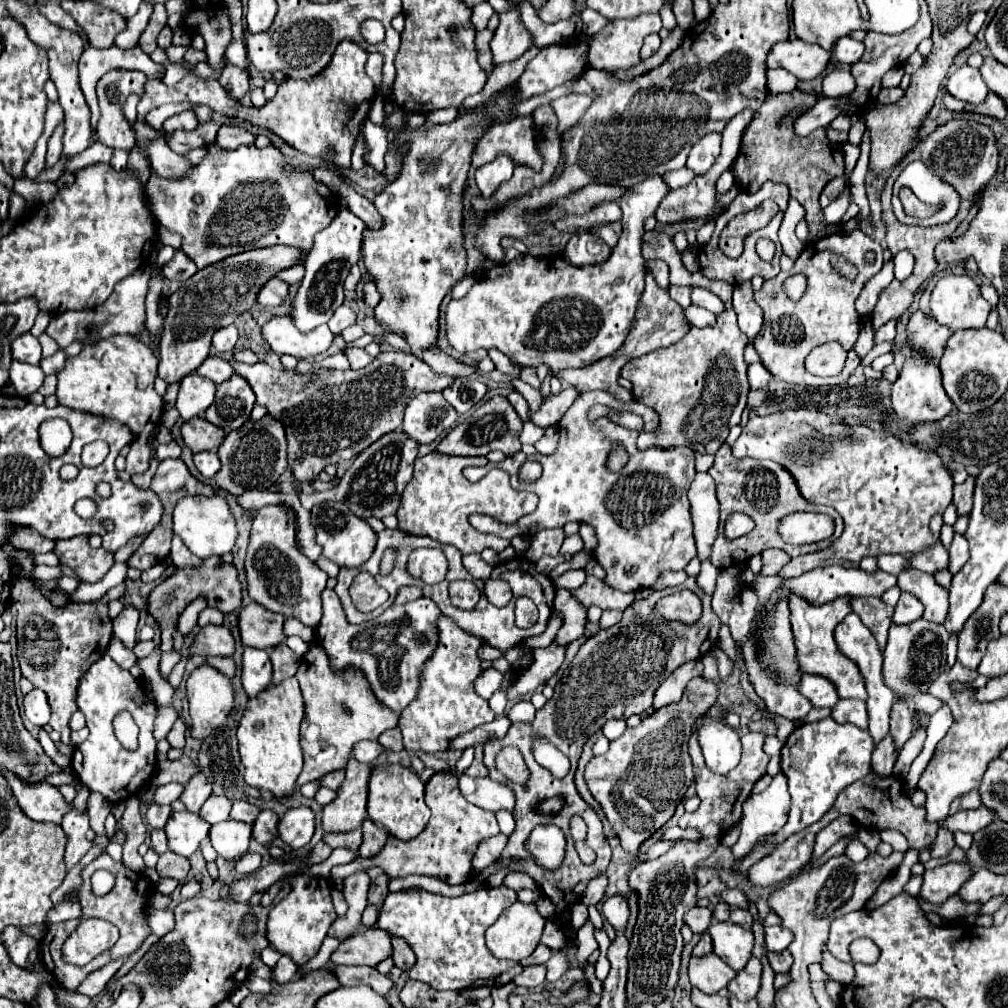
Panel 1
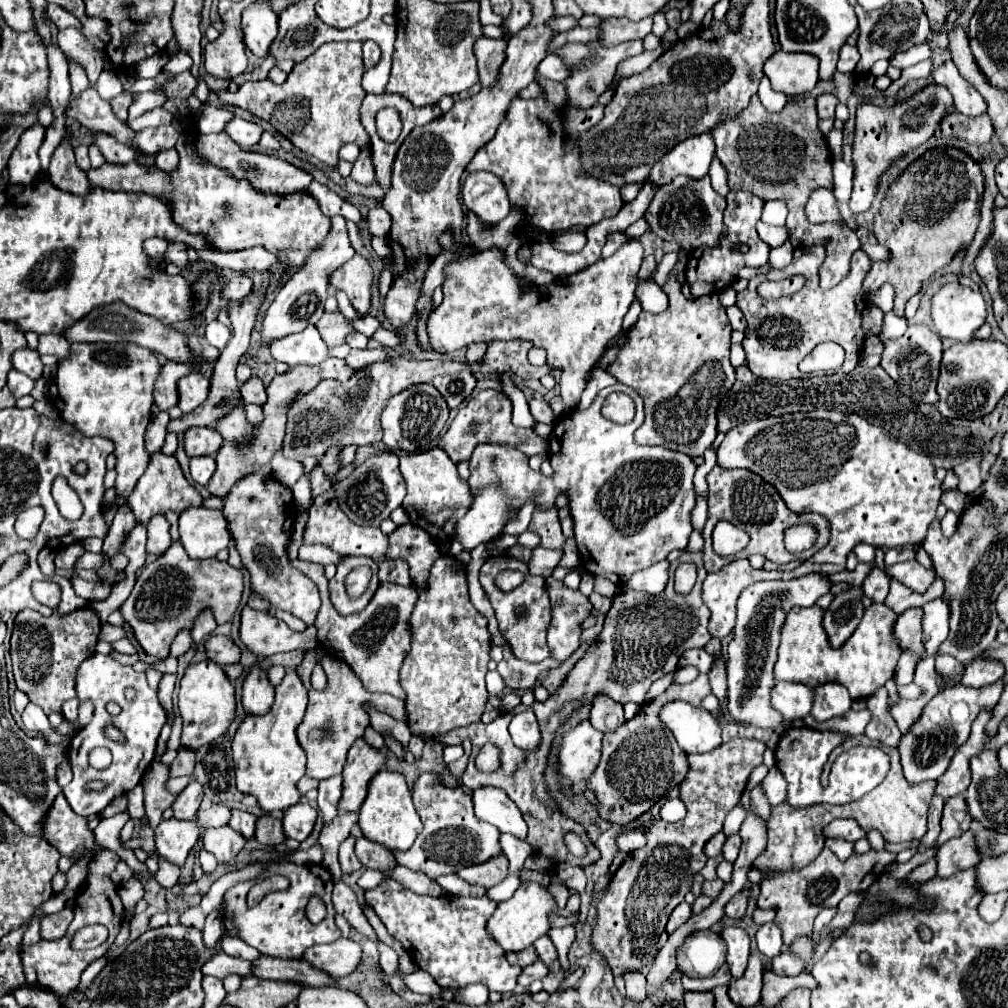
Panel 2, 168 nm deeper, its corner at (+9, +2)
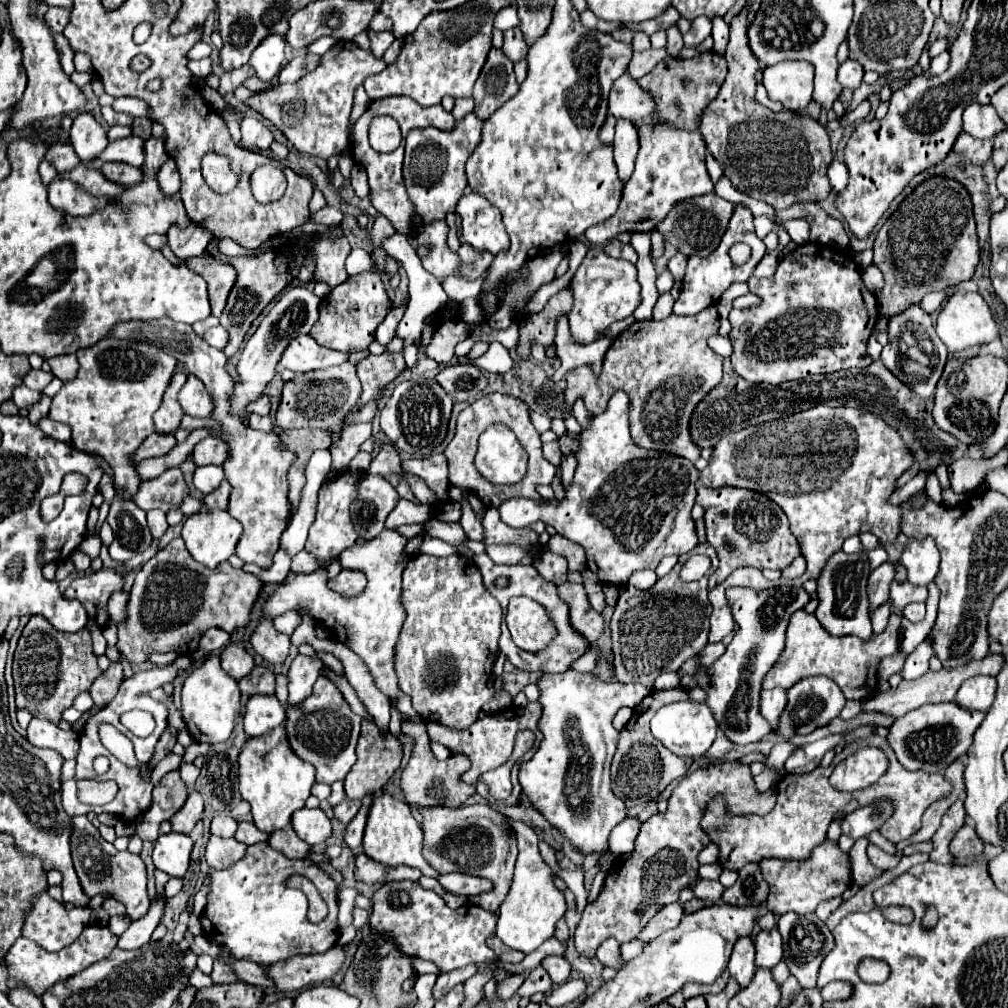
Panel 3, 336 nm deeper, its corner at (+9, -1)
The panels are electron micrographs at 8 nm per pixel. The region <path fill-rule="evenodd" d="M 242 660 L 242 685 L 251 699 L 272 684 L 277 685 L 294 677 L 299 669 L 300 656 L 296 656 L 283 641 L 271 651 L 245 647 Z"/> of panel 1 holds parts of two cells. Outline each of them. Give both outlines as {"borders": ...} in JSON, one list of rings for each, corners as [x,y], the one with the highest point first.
{"borders":[[[[283,641],[269,651],[272,662],[273,678],[272,683],[277,685],[287,678],[294,677],[299,669],[300,656],[296,656],[290,647]]],[[[245,647],[242,660],[242,685],[251,699],[271,687],[273,671],[270,653],[263,649]]]]}

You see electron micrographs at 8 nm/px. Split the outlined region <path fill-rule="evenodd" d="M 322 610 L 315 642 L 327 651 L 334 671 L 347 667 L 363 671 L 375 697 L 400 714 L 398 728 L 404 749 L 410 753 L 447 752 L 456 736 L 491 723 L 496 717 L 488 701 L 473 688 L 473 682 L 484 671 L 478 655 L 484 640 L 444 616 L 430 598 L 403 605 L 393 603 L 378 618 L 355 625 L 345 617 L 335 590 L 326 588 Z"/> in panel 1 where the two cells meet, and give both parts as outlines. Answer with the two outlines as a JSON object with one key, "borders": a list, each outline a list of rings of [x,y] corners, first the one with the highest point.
{"borders":[[[[326,588],[322,593],[322,618],[316,629],[315,642],[322,646],[334,671],[343,671],[347,667],[355,667],[363,671],[375,697],[401,715],[401,711],[407,707],[417,696],[419,689],[420,668],[431,654],[434,654],[439,642],[437,622],[441,611],[430,598],[422,597],[406,604],[392,604],[378,618],[364,622],[364,624],[351,624],[343,612],[343,607],[334,589]]],[[[442,613],[439,616],[437,627],[439,634],[438,646],[436,646],[434,654],[431,654],[430,658],[420,668],[417,696],[401,711],[398,723],[398,728],[402,733],[404,749],[419,755],[425,753],[434,754],[439,750],[447,752],[450,750],[451,741],[456,736],[460,736],[460,734],[469,732],[469,730],[473,730],[483,724],[491,723],[496,717],[488,701],[483,697],[481,698],[473,688],[473,682],[484,671],[481,658],[478,655],[479,647],[482,646],[484,640],[479,636],[475,636],[475,634],[462,630],[462,627],[458,626],[453,618],[444,616]]]]}

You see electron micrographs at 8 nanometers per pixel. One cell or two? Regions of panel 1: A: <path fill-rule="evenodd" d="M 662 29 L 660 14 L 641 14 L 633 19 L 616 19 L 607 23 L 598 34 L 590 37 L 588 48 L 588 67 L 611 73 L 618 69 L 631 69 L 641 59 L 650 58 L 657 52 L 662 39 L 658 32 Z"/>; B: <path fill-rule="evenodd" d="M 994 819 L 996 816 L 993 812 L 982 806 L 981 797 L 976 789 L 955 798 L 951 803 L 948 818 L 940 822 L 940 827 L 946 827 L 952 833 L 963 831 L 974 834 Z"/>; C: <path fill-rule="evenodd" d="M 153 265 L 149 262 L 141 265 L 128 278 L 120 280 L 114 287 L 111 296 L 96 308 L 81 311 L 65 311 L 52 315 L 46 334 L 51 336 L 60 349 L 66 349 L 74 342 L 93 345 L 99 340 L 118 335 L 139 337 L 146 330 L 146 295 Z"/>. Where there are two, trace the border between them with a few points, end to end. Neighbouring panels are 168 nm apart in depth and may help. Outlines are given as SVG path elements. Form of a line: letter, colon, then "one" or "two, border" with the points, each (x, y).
A: two, border (657, 33), (650, 33), (644, 38), (639, 51), (639, 55), (642, 58)
B: two, border (981, 806), (972, 809), (962, 809), (949, 815)
C: one

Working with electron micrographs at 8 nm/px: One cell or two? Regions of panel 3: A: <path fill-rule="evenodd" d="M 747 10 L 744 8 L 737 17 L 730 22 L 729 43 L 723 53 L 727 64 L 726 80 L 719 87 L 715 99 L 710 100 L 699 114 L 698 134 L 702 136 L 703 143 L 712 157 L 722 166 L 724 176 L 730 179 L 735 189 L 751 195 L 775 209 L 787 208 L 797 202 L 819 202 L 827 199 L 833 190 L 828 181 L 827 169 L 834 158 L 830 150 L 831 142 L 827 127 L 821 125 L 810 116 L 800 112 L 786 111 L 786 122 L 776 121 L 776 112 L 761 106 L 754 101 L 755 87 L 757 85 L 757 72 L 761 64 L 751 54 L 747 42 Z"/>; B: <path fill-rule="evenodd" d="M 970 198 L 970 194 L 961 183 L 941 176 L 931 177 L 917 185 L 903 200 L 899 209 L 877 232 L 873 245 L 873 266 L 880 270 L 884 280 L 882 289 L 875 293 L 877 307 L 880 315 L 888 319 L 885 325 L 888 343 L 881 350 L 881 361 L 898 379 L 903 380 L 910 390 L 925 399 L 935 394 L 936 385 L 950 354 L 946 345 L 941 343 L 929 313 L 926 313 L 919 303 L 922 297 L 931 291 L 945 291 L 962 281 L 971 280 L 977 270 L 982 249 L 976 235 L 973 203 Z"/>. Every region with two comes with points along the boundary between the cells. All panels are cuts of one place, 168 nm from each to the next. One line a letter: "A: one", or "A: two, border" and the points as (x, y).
A: one
B: two, border (918, 304), (910, 304), (888, 319)

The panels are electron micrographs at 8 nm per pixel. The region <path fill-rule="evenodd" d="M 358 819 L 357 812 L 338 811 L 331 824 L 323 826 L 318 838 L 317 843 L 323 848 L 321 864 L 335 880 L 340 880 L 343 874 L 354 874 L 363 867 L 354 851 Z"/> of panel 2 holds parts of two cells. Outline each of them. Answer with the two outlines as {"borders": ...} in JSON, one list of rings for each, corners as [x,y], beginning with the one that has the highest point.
{"borders":[[[[341,812],[332,819],[331,824],[324,825],[318,844],[323,848],[322,866],[331,872],[333,879],[341,879],[341,866],[339,862],[339,848],[344,840],[355,832],[359,819],[357,812]]],[[[356,832],[350,834],[347,840],[344,840],[339,848],[339,862],[341,866],[341,875],[354,874],[356,870],[360,870],[363,864],[360,863],[354,851]]]]}

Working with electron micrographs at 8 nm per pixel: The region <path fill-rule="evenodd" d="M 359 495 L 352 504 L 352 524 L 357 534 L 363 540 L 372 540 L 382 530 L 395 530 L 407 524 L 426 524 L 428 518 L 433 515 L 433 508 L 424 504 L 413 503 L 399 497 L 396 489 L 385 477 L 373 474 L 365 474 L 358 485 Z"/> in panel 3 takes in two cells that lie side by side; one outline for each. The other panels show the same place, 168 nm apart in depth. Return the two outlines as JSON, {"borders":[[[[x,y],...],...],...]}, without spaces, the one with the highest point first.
{"borders":[[[[365,474],[358,485],[359,495],[352,504],[352,524],[363,540],[372,540],[384,530],[384,522],[401,499],[385,477]]],[[[400,499],[389,513],[384,522],[384,530],[395,530],[407,524],[426,524],[426,521],[433,515],[433,508],[424,504],[413,503],[406,499]]]]}

